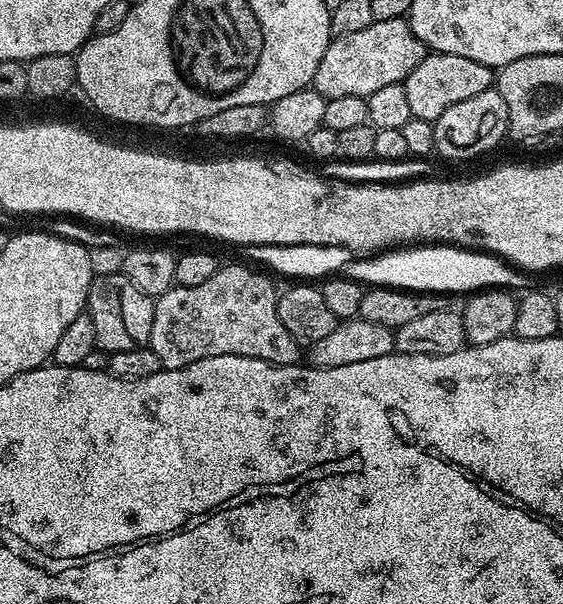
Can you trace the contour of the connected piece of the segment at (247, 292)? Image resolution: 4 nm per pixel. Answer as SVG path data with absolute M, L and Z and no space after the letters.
M220 265L219 271L209 276L209 280L192 286L174 285L155 299L153 332L149 345L153 352L157 352L157 360L161 360L164 370L185 368L209 356L245 356L265 360L271 366L293 366L300 361L300 343L289 336L285 324L281 324L281 316L277 314L277 289L265 275L250 270L255 269L250 265L243 265L245 266Z

